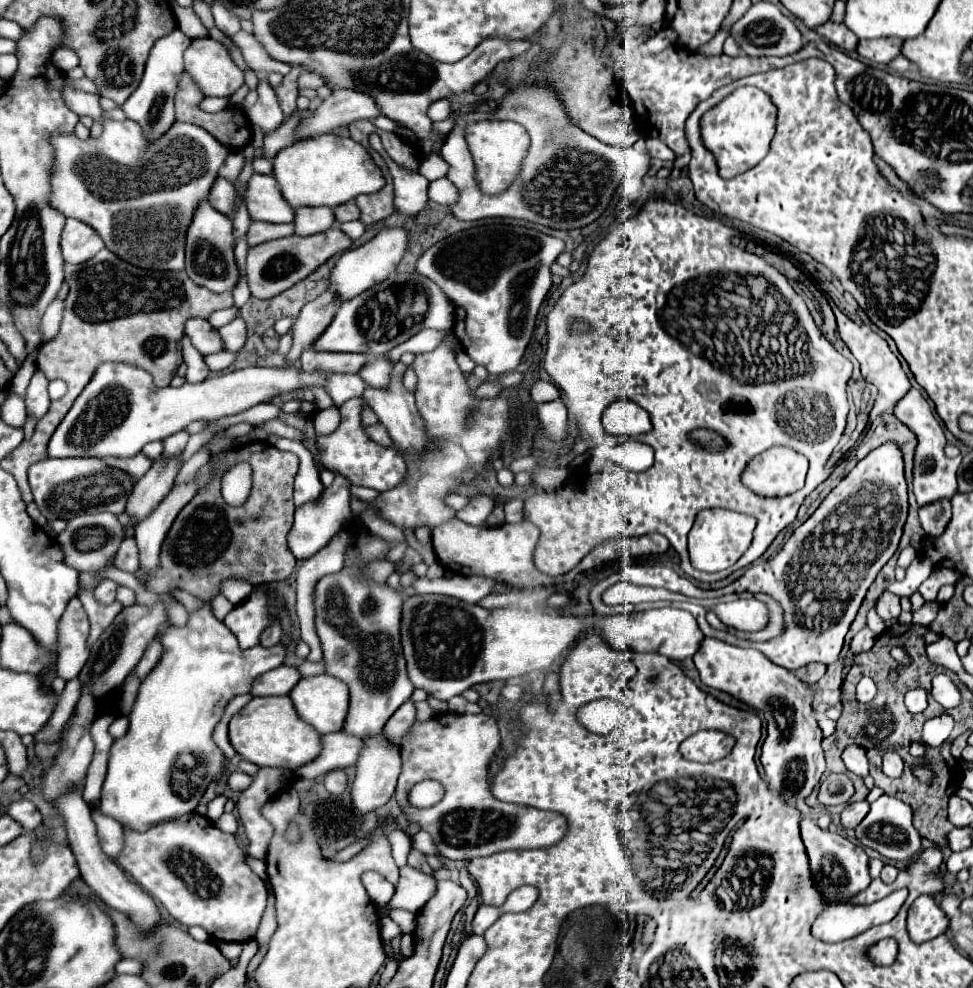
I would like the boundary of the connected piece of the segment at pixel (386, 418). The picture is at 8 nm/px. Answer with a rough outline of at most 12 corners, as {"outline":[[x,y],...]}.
{"outline":[[397,362],[385,388],[363,398],[399,450],[427,444],[413,394]]}

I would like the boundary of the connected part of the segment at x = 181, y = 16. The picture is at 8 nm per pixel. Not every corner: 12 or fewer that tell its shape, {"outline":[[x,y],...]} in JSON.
{"outline":[[179,8],[173,14],[177,26],[189,38],[207,36],[207,28],[199,22],[191,8]]}

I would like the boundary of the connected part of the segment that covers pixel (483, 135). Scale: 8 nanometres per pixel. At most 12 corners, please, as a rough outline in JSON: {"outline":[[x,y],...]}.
{"outline":[[515,122],[465,128],[476,180],[501,194],[519,176],[529,134]]}

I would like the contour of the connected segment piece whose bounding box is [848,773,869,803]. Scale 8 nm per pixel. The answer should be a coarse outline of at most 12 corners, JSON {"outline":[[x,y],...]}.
{"outline":[[848,773],[854,782],[855,793],[849,803],[866,799],[869,790],[863,779]]}

